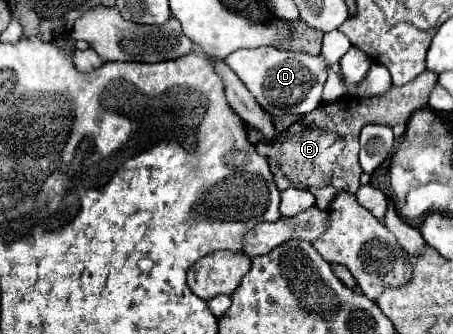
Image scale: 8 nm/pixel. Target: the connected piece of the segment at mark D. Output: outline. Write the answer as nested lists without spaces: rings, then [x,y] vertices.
[[[275,47],[239,49],[231,53],[225,63],[247,85],[259,105],[271,115],[307,115],[321,105],[321,91],[327,79],[325,59],[321,55],[307,55],[295,51],[281,51]]]

